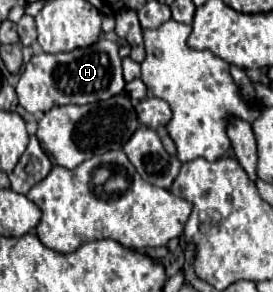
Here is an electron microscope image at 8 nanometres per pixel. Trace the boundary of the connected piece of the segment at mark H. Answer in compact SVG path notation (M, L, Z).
M101 37L97 43L83 49L73 49L69 53L33 55L17 83L19 105L29 113L39 115L55 105L87 105L119 95L125 87L125 79L121 71L121 57L117 51L119 43Z

